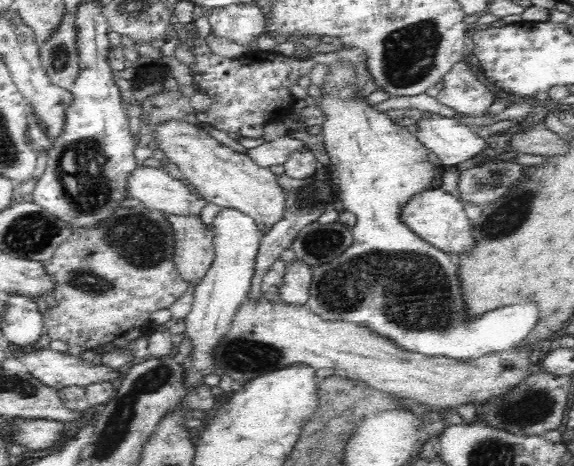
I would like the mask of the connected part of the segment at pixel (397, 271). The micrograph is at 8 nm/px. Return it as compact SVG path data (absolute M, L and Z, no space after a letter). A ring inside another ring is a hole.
M336 59L328 65L326 76L322 78L320 84L320 96L316 96L318 102L318 110L324 116L324 122L320 125L320 132L322 134L322 142L325 146L326 152L332 162L332 168L337 177L337 184L340 187L340 198L344 205L344 210L353 212L356 216L355 225L352 227L354 242L352 246L340 254L334 261L318 266L313 269L312 284L310 284L309 299L307 300L308 308L312 309L314 313L320 315L324 319L344 319L344 321L360 323L380 335L384 335L398 343L398 345L408 348L408 350L416 350L422 354L448 354L450 358L478 358L482 354L488 352L500 352L500 350L508 350L514 342L518 342L520 338L524 338L524 334L528 334L537 321L536 306L522 304L522 306L510 306L510 308L500 308L498 314L488 314L484 316L480 322L474 322L474 326L466 326L460 322L460 310L464 310L464 306L460 306L460 287L456 274L456 263L458 255L456 253L447 253L440 251L436 246L429 245L428 242L418 238L410 229L406 228L402 222L399 221L400 207L418 191L426 190L431 187L435 177L434 164L428 161L427 156L429 150L415 137L411 127L402 126L396 121L392 121L388 111L378 110L374 102L368 100L368 95L364 91L358 89L358 71L354 67L354 63L350 59Z

